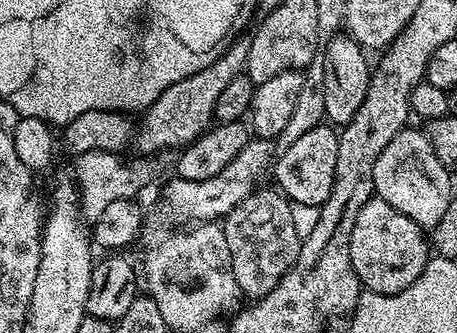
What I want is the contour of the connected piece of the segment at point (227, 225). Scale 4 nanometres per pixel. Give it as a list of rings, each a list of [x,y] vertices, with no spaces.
[[[256,188],[221,221],[225,243],[229,243],[233,275],[239,284],[240,294],[247,299],[269,295],[269,291],[273,291],[273,287],[277,287],[277,283],[281,283],[283,276],[293,267],[299,254],[301,239],[293,225],[292,202],[271,189]]]

